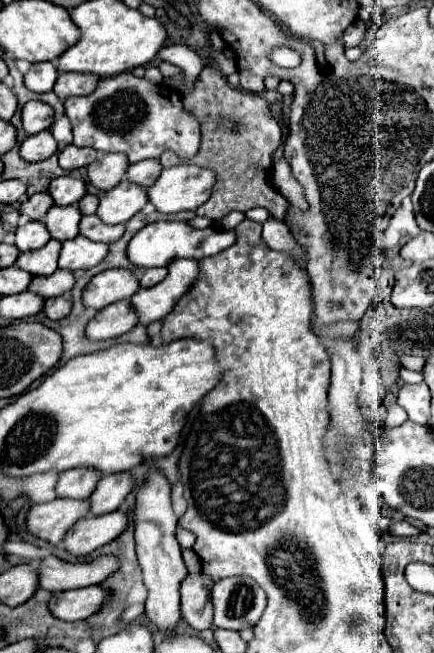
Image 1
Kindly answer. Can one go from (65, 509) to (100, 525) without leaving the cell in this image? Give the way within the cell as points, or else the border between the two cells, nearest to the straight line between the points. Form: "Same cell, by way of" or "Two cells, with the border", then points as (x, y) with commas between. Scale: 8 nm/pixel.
Two cells, with the border (61, 546), (67, 530), (70, 530), (77, 520), (88, 515)

